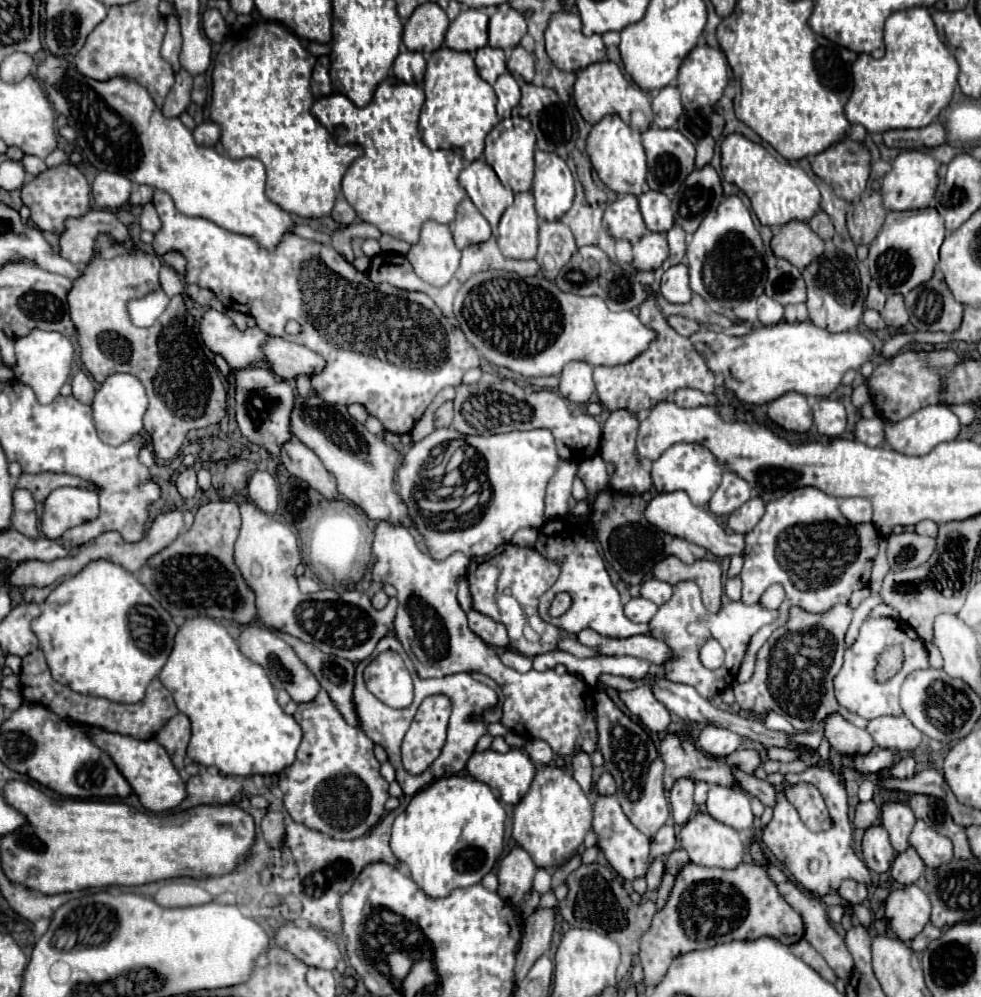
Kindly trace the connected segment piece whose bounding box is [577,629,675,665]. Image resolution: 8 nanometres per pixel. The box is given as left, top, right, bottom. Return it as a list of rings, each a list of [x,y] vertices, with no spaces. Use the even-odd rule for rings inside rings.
[[[585,629],[577,635],[577,641],[591,647],[591,649],[597,649],[599,655],[615,655],[615,657],[631,655],[631,657],[639,657],[639,659],[645,659],[655,665],[665,665],[667,661],[675,659],[675,655],[667,647],[667,643],[659,641],[651,635],[609,639],[609,637],[601,637],[599,633],[595,633],[591,629]]]

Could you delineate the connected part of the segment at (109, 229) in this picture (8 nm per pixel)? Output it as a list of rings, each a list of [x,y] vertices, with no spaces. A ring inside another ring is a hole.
[[[93,209],[85,217],[67,219],[67,231],[61,235],[61,255],[71,263],[83,267],[95,257],[99,235],[109,235],[113,241],[131,243],[129,229],[117,221],[111,211]]]

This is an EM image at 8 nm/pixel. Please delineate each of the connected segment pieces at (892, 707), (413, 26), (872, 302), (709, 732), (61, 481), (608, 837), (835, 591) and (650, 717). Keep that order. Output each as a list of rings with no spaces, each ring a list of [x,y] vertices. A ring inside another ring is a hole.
[[[893,617],[863,621],[855,645],[845,651],[845,663],[835,677],[835,697],[837,697],[839,705],[849,709],[851,713],[857,713],[863,719],[875,719],[875,717],[883,717],[883,715],[901,715],[899,687],[911,671],[929,669],[927,655],[929,653],[923,645],[921,637],[905,621],[893,619]],[[893,645],[899,645],[903,649],[903,667],[899,669],[899,673],[893,679],[879,683],[875,679],[875,665],[877,665],[879,653],[887,647],[893,647]]]
[[[433,1],[423,3],[407,19],[403,31],[403,43],[409,51],[429,55],[443,45],[447,27],[449,27],[447,13]]]
[[[873,283],[871,289],[869,289],[869,297],[867,297],[867,307],[871,309],[877,309],[881,311],[883,309],[883,301],[885,301],[885,295],[879,291],[879,287]]]
[[[707,725],[701,731],[697,743],[703,751],[723,757],[723,755],[729,755],[735,749],[739,749],[739,745],[743,745],[743,737],[739,737],[737,733],[731,733],[729,729],[719,729],[715,725]]]
[[[23,473],[17,481],[17,487],[29,489],[35,501],[39,503],[43,503],[47,495],[59,487],[81,487],[81,489],[91,489],[99,493],[99,487],[91,481],[83,481],[81,477],[75,477],[75,475],[57,475],[57,473],[37,473],[37,475]]]
[[[599,795],[593,807],[593,831],[599,837],[599,847],[605,853],[611,867],[627,881],[633,881],[637,877],[645,877],[649,871],[649,837],[645,837],[639,829],[631,825],[631,821],[621,811],[621,805],[615,795],[603,797]]]
[[[799,487],[793,489],[791,493],[783,495],[781,499],[769,501],[765,507],[765,515],[763,519],[757,523],[757,527],[745,535],[745,549],[743,549],[743,557],[745,557],[745,565],[741,571],[741,581],[743,581],[743,597],[741,601],[745,605],[753,605],[759,601],[761,593],[773,585],[773,583],[783,583],[787,597],[779,607],[779,617],[775,623],[763,627],[761,631],[757,631],[747,647],[747,655],[743,659],[743,665],[739,669],[737,681],[745,683],[751,679],[753,675],[753,667],[755,667],[755,655],[759,651],[759,647],[769,639],[769,635],[787,621],[787,611],[791,605],[799,605],[809,613],[821,613],[831,609],[837,603],[847,603],[851,593],[855,589],[861,589],[865,585],[869,585],[869,577],[871,577],[871,567],[873,567],[873,559],[877,555],[879,549],[879,531],[875,529],[873,523],[849,523],[843,513],[839,511],[839,501],[837,497],[831,497],[815,487]]]
[[[637,687],[633,691],[619,693],[627,709],[637,715],[651,731],[665,731],[667,725],[671,723],[671,713],[669,709],[653,695],[651,687]]]

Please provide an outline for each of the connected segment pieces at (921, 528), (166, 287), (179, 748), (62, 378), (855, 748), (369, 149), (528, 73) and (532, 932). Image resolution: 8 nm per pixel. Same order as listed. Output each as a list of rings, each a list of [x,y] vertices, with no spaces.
[[[921,521],[915,525],[915,533],[919,533],[919,535],[935,537],[937,531],[939,531],[939,523],[935,523],[935,521]]]
[[[162,266],[159,279],[161,287],[167,296],[172,297],[184,293],[185,284],[182,277],[170,266]]]
[[[177,713],[157,735],[155,741],[159,745],[163,745],[175,765],[175,769],[183,769],[183,761],[185,761],[185,749],[187,743],[191,739],[191,723],[187,719],[187,715]]]
[[[33,329],[27,337],[15,339],[15,357],[17,357],[17,363],[13,367],[15,379],[29,385],[35,391],[39,403],[51,403],[71,375],[73,355],[75,355],[75,347],[69,341],[69,337],[53,331]]]
[[[833,713],[825,719],[825,737],[829,739],[831,747],[841,755],[853,753],[869,753],[873,749],[873,737],[849,721],[845,721],[839,713]]]
[[[385,79],[367,107],[355,107],[341,93],[321,97],[311,107],[311,113],[335,139],[351,139],[351,143],[363,147],[363,157],[351,163],[341,183],[347,203],[361,221],[371,223],[381,233],[399,237],[409,245],[419,241],[425,221],[451,223],[457,205],[467,195],[457,181],[463,169],[461,155],[453,149],[431,151],[423,143],[419,131],[423,101],[425,95],[419,85]]]
[[[517,45],[517,47],[511,51],[511,55],[509,55],[507,69],[509,69],[511,73],[521,75],[527,83],[531,83],[533,77],[535,77],[535,57],[533,57],[533,53],[527,53],[521,45]]]
[[[537,909],[531,917],[525,919],[519,949],[517,949],[517,963],[515,963],[515,981],[521,981],[531,965],[549,951],[551,935],[555,927],[555,911],[553,909]]]

